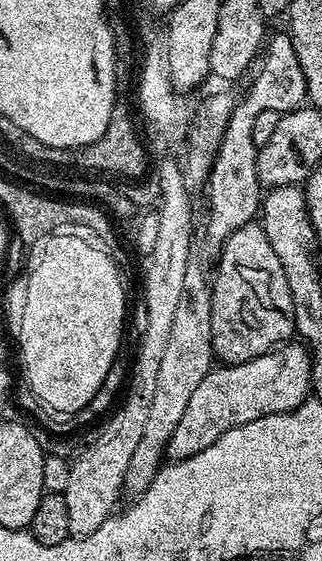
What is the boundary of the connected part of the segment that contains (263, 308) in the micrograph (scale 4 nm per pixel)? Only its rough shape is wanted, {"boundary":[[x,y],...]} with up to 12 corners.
{"boundary":[[239,227],[211,277],[218,362],[288,342],[293,296],[265,228]]}

